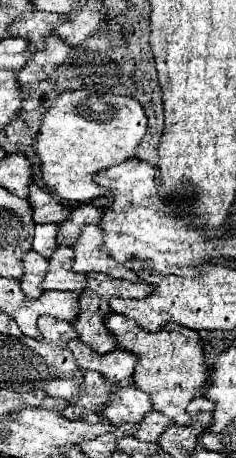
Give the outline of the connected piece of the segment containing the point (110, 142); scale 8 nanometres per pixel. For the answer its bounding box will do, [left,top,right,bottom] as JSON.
[34,91,146,201]

